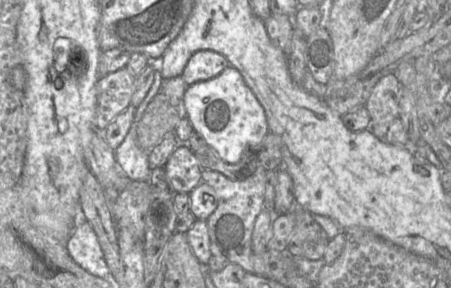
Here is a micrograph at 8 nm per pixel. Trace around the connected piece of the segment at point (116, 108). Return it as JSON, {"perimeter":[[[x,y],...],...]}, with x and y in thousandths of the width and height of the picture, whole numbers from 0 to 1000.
{"perimeter":[[[282,236],[222,271],[213,306],[215,372],[208,417],[208,444],[217,458],[228,458],[290,365],[302,271]]]}

